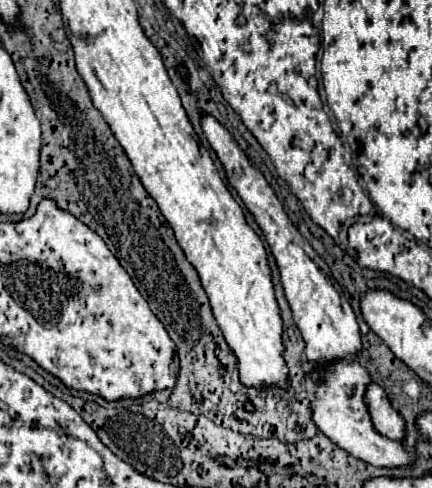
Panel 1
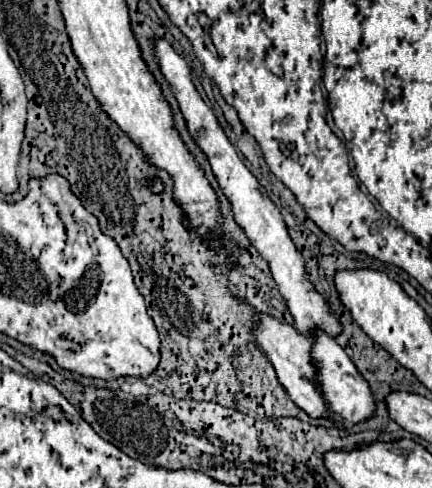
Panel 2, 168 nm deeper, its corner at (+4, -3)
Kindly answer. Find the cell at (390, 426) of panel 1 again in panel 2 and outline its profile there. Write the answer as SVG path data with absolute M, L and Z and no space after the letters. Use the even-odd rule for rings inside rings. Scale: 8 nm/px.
M315 331L313 335L313 361L319 367L317 377L331 413L339 415L347 423L361 423L375 415L375 397L369 383L363 379L363 375L359 375L357 367L351 363L347 353L335 343L335 339L323 335L321 331Z

